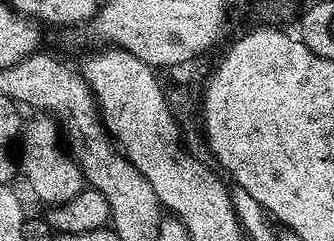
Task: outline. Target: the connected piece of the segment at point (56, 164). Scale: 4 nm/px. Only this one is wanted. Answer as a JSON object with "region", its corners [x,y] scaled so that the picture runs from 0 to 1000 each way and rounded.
{"region":[[[111,477],[102,502],[78,498],[57,556],[57,701],[75,718],[75,751],[87,784],[144,859],[201,842],[201,826],[225,826],[243,784],[257,780],[254,730],[243,722],[231,672],[189,614],[189,573],[174,519],[144,477]]]}

